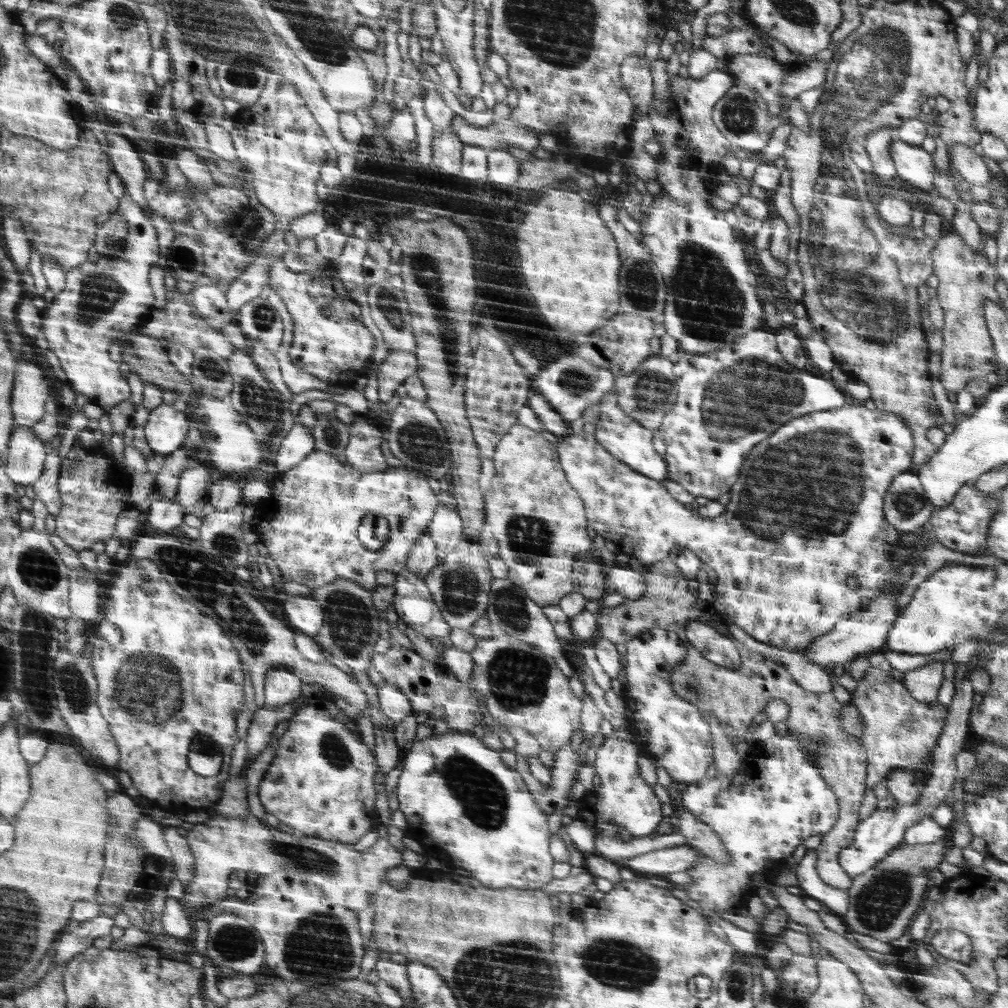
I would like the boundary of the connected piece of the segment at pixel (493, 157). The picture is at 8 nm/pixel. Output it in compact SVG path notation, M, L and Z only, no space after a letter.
M491 149L487 153L488 181L493 187L512 186L521 179L522 162L502 149Z

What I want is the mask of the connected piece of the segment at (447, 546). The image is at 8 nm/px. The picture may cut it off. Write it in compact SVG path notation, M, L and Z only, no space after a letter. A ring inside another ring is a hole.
M451 506L438 507L437 514L430 523L430 534L440 552L452 550L458 546L465 536L464 525L460 515Z

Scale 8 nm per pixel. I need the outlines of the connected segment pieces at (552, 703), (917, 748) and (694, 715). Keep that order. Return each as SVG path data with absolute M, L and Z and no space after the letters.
M500 636L500 638L486 638L478 642L473 652L470 652L474 666L472 667L472 676L469 680L470 688L474 688L484 696L487 712L494 721L502 726L518 726L524 728L528 733L533 734L534 738L541 746L541 750L548 750L556 755L560 747L570 743L572 732L580 726L580 708L582 700L572 694L568 688L568 678L556 668L554 660L540 652L538 648L520 642L510 636Z
M869 667L852 692L851 702L861 710L866 732L861 743L869 752L866 788L871 790L886 780L892 770L906 769L917 774L927 772L926 760L930 760L936 750L938 739L945 729L948 712L943 704L925 703L904 690L898 680L890 676L874 678L874 667Z
M660 628L641 632L626 644L625 714L630 734L637 747L652 757L654 764L662 766L671 780L688 785L704 778L712 764L712 738L708 722L697 705L690 704L674 692L670 682L673 668L682 665L686 648L676 633Z

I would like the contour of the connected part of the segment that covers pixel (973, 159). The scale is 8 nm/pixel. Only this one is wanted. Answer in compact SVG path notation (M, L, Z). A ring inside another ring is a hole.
M954 143L948 151L948 158L950 164L970 185L986 187L992 181L992 172L973 148Z

